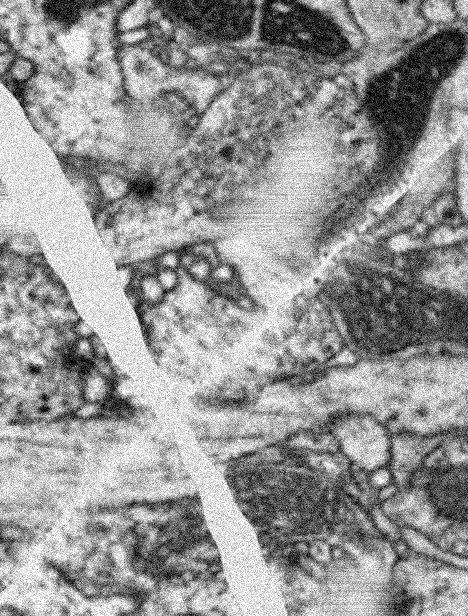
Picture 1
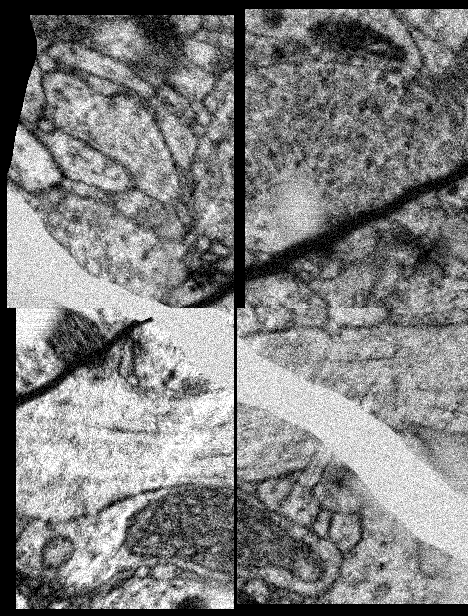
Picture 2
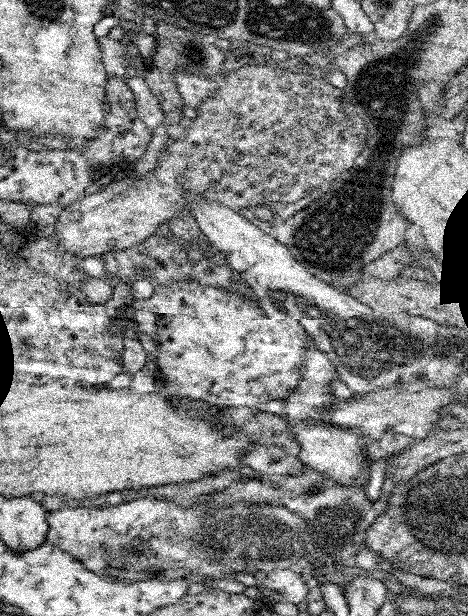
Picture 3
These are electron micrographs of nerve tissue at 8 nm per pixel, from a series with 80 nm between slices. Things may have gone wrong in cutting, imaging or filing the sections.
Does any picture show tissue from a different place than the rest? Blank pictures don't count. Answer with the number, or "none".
none

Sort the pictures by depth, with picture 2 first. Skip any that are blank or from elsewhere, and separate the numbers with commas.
2, 1, 3

